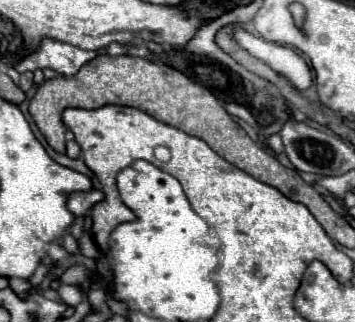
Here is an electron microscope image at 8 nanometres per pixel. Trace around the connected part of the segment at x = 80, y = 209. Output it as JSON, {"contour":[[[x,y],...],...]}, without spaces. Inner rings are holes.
{"contour":[[[92,189],[92,191],[86,191],[86,193],[72,193],[70,199],[68,199],[68,209],[74,215],[80,217],[80,215],[86,215],[88,209],[102,199],[104,199],[104,193],[98,191],[98,189]]]}

